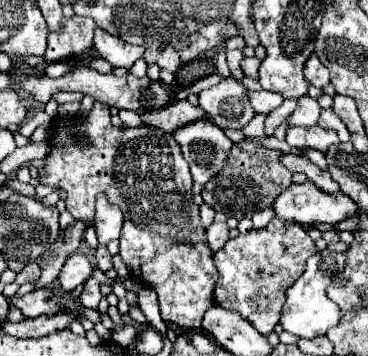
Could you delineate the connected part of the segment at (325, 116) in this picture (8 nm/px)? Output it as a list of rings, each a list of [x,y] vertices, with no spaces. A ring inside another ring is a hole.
[[[331,109],[321,111],[321,117],[319,117],[319,123],[317,125],[323,127],[323,129],[335,129],[337,135],[339,135],[339,139],[341,139],[341,143],[347,143],[349,141],[347,127],[343,125],[343,121],[339,121],[339,117]]]

